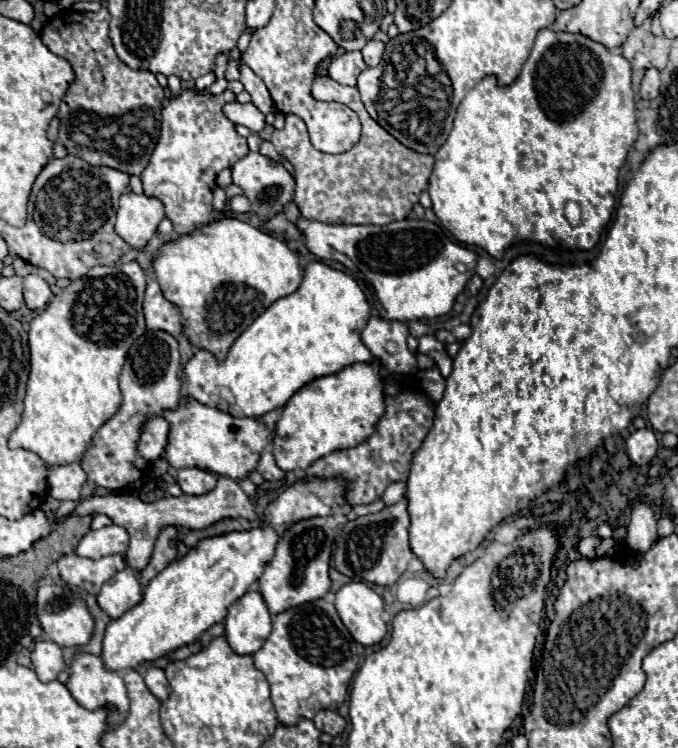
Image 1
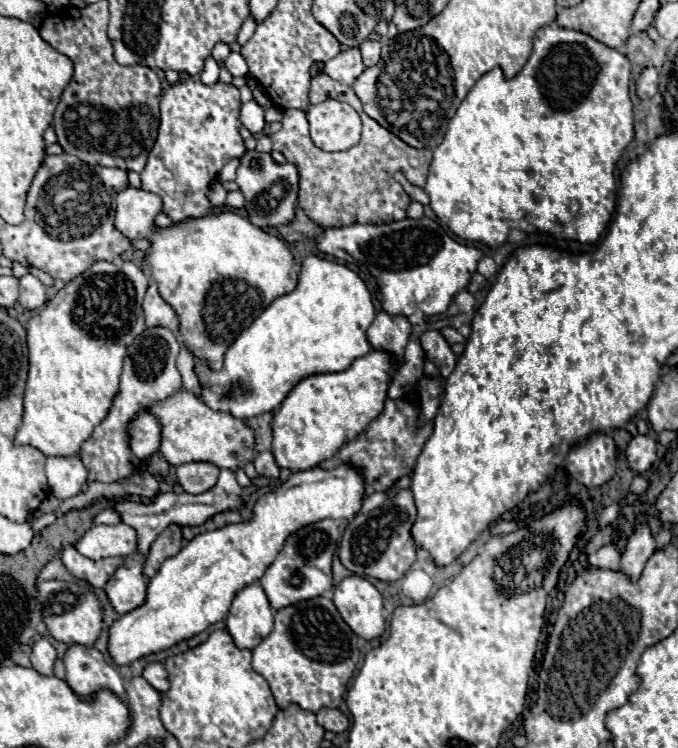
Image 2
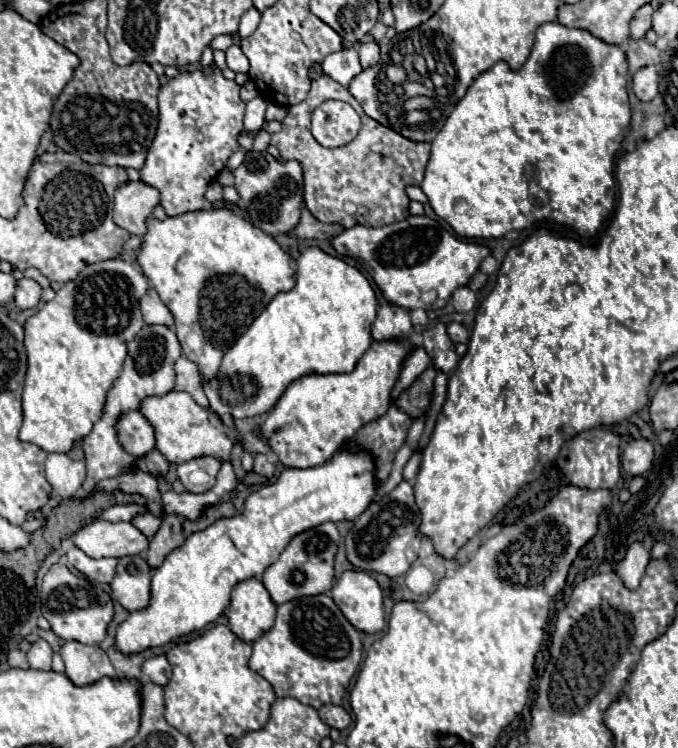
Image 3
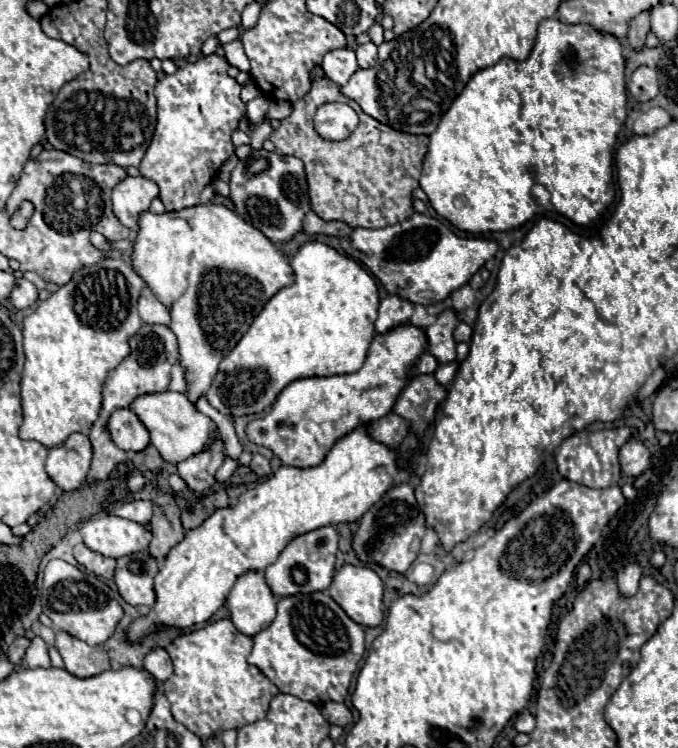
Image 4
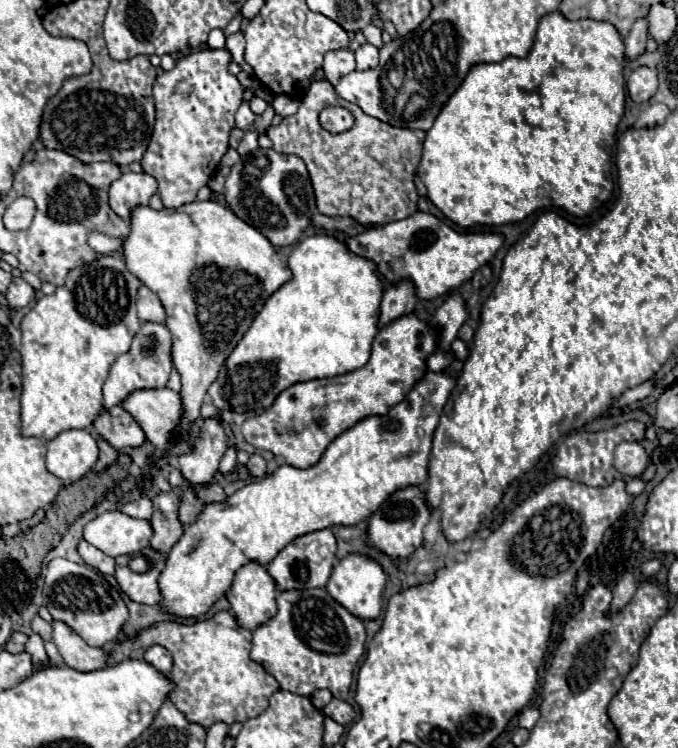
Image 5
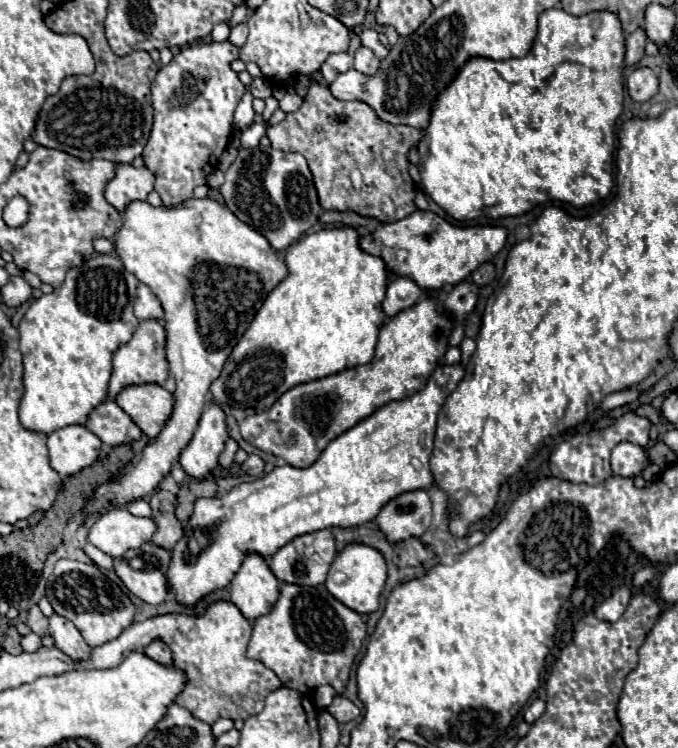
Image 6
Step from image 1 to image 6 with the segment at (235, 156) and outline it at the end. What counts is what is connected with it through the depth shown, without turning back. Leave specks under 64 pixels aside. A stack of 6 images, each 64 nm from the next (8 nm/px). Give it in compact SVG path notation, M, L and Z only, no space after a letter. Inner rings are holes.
M208 42L198 44L194 48L186 48L174 56L168 66L162 66L152 82L152 108L154 108L154 126L144 148L144 164L156 176L154 190L160 194L164 206L178 206L184 200L194 198L194 188L206 184L210 172L214 172L220 154L226 150L230 132L232 132L232 116L246 92L246 86L240 82L238 74L232 72L230 62L238 58L238 48L230 42Z

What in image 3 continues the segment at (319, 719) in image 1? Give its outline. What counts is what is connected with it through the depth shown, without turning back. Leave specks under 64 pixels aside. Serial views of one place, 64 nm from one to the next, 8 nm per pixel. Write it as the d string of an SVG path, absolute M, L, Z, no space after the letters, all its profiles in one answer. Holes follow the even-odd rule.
M334 704L322 706L318 710L318 714L320 714L320 720L324 720L324 724L328 724L330 728L336 728L336 730L344 730L352 722L348 712L342 706L334 706Z

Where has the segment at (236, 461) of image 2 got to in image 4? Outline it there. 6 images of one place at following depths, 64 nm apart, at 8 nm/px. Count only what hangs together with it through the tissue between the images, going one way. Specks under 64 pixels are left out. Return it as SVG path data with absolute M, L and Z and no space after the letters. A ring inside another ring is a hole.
M172 390L144 394L132 402L130 410L134 410L142 424L148 428L152 446L162 454L166 462L172 464L178 464L180 460L186 460L188 456L194 456L196 452L208 448L208 440L212 440L212 428L216 428L216 424L208 416L198 412L198 408L188 400L186 394Z

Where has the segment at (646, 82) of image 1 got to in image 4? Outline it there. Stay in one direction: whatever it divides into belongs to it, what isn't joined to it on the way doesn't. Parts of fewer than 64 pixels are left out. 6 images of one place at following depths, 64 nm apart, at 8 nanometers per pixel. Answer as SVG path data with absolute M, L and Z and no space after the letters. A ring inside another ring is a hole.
M640 66L632 74L630 84L628 84L628 90L632 92L632 96L638 102L652 100L658 94L658 76L656 76L656 70L654 68L648 68L648 66Z

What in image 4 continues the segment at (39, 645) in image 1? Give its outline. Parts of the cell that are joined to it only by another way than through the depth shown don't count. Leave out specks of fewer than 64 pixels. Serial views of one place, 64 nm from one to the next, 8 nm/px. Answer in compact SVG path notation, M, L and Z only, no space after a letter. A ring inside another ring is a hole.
M34 638L30 642L30 648L26 650L26 666L28 668L48 668L50 666L50 656L48 656L48 646L42 638Z

